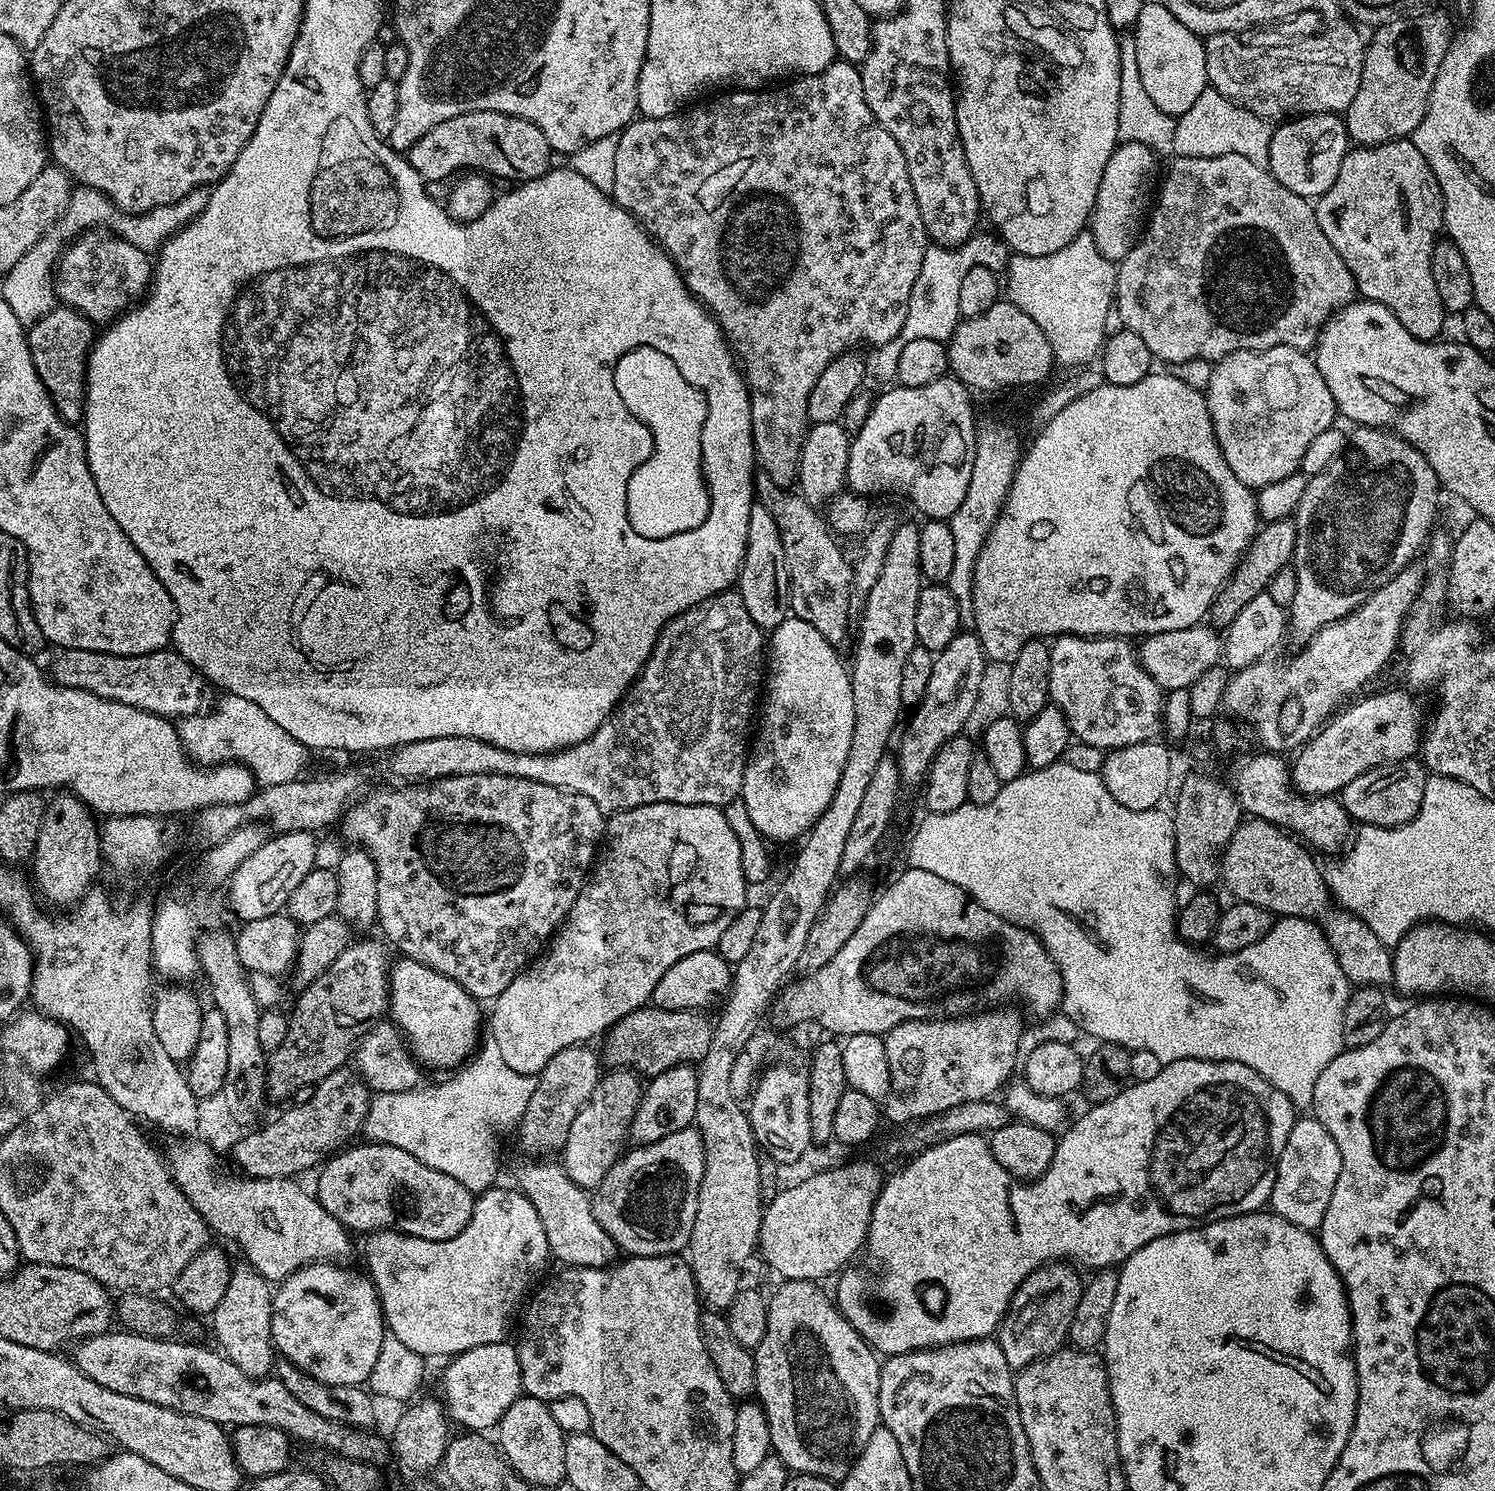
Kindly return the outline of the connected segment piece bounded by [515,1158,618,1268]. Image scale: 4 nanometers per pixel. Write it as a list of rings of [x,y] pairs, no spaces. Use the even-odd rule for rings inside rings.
[[[536,1158],[532,1164],[524,1164],[517,1174],[515,1183],[524,1197],[538,1210],[542,1230],[546,1230],[546,1242],[549,1253],[561,1261],[561,1265],[570,1268],[607,1268],[617,1259],[618,1249],[614,1238],[598,1226],[598,1220],[592,1213],[589,1193],[579,1188],[566,1174],[566,1170],[552,1158]]]

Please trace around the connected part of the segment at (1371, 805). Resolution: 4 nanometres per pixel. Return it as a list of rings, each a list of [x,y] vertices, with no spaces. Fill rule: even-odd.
[[[1416,758],[1374,766],[1358,774],[1354,782],[1350,782],[1341,790],[1338,799],[1357,825],[1397,828],[1419,814],[1429,775],[1428,769]]]

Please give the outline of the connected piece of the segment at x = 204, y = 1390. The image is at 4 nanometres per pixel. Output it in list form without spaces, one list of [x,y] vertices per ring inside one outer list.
[[[109,1330],[90,1336],[87,1340],[79,1341],[75,1345],[76,1356],[74,1363],[86,1378],[94,1378],[98,1386],[106,1386],[106,1390],[114,1390],[114,1394],[126,1394],[130,1398],[138,1398],[146,1402],[154,1402],[163,1408],[169,1408],[182,1414],[190,1414],[198,1418],[206,1418],[210,1422],[221,1426],[235,1426],[237,1424],[257,1424],[258,1426],[274,1426],[278,1430],[288,1433],[293,1441],[305,1440],[316,1448],[325,1448],[325,1453],[333,1456],[345,1456],[351,1460],[361,1460],[367,1464],[384,1466],[390,1460],[390,1444],[376,1433],[376,1430],[368,1428],[348,1427],[327,1420],[314,1410],[294,1398],[286,1386],[277,1378],[265,1378],[255,1380],[242,1370],[234,1362],[230,1362],[219,1351],[211,1352],[200,1344],[187,1344],[177,1338],[161,1338],[158,1336],[143,1336],[140,1332],[131,1330]]]

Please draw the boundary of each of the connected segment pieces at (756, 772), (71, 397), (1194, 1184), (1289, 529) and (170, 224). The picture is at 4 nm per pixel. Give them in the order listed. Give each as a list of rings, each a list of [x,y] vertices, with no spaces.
[[[789,615],[780,625],[770,632],[770,643],[766,648],[766,675],[762,680],[762,703],[758,708],[758,723],[754,728],[754,739],[750,744],[748,763],[744,765],[744,785],[740,796],[746,802],[746,810],[750,810],[750,822],[760,835],[772,840],[792,840],[803,837],[808,829],[815,824],[816,820],[830,806],[830,798],[834,798],[834,790],[838,790],[838,778],[842,778],[842,766],[846,766],[846,754],[850,754],[850,737],[854,734],[854,694],[852,693],[852,677],[849,669],[840,661],[837,645],[826,642],[810,622],[798,619],[797,616]]]
[[[57,306],[37,324],[31,325],[27,333],[30,358],[34,358],[34,370],[38,370],[42,386],[46,386],[64,421],[73,426],[79,425],[84,418],[84,376],[88,373],[88,353],[94,343],[93,324],[81,312]]]
[[[1179,1060],[1157,1069],[1153,1076],[1148,1076],[1137,1084],[1136,1081],[1129,1083],[1127,1088],[1120,1091],[1118,1098],[1091,1105],[1087,1109],[1089,1112],[1082,1113],[1072,1125],[1069,1123],[1063,1129],[1064,1137],[1061,1135],[1057,1139],[1050,1166],[1043,1174],[1027,1182],[1017,1180],[996,1161],[983,1135],[962,1134],[961,1137],[938,1142],[912,1156],[905,1163],[908,1164],[905,1168],[898,1169],[889,1180],[887,1177],[881,1183],[880,1193],[874,1202],[866,1253],[868,1252],[869,1266],[876,1272],[848,1266],[839,1273],[835,1281],[836,1307],[850,1322],[850,1326],[854,1326],[861,1338],[885,1357],[897,1356],[903,1352],[918,1352],[922,1348],[943,1348],[949,1344],[961,1344],[964,1340],[983,1340],[999,1329],[1000,1321],[1008,1313],[1012,1296],[1035,1268],[1053,1262],[1071,1262],[1081,1269],[1108,1270],[1123,1264],[1130,1258],[1130,1254],[1142,1250],[1142,1246],[1146,1246],[1146,1242],[1154,1242],[1154,1238],[1201,1228],[1203,1224],[1222,1218],[1261,1211],[1271,1201],[1276,1181],[1276,1163],[1286,1146],[1286,1138],[1290,1138],[1290,1130],[1298,1119],[1298,1110],[1290,1102],[1290,1098],[1286,1098],[1282,1090],[1270,1086],[1270,1082],[1262,1078],[1262,1074],[1250,1070],[1250,1066],[1242,1066],[1242,1062]]]
[[[1295,519],[1267,521],[1257,531],[1255,538],[1252,540],[1252,545],[1244,551],[1244,556],[1240,559],[1240,563],[1237,564],[1236,569],[1232,571],[1231,578],[1226,581],[1220,593],[1216,595],[1216,600],[1212,603],[1210,613],[1211,623],[1216,626],[1231,624],[1234,622],[1234,618],[1238,616],[1238,612],[1248,602],[1253,601],[1255,597],[1265,592],[1268,583],[1274,578],[1274,574],[1278,574],[1278,570],[1291,565],[1295,541]]]
[[[76,186],[73,187],[66,210],[58,221],[58,232],[72,238],[85,230],[110,230],[113,236],[120,236],[126,242],[130,242],[130,246],[138,246],[138,250],[156,254],[175,232],[179,232],[191,220],[198,218],[198,214],[202,214],[209,195],[208,188],[195,188],[190,190],[190,194],[186,194],[186,198],[178,198],[176,204],[158,206],[149,212],[135,213],[117,208],[115,202],[98,190]]]

